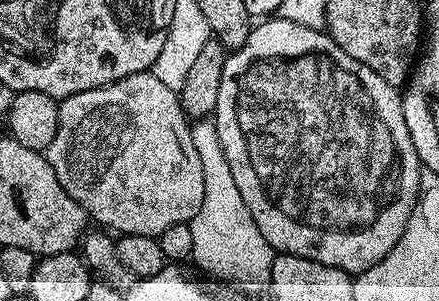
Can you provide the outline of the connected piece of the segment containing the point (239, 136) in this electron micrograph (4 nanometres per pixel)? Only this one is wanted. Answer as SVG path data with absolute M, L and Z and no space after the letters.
M277 16L267 17L253 27L244 46L239 50L231 50L226 55L226 63L220 76L220 96L216 100L216 108L212 121L220 144L224 148L224 156L232 170L232 180L243 196L252 220L268 244L275 252L291 254L343 270L346 274L357 276L368 268L375 266L400 240L404 228L408 224L408 216L412 216L412 208L418 199L420 176L423 165L418 161L418 153L412 144L412 136L408 132L408 124L404 120L402 94L395 87L389 86L372 68L360 64L360 60L352 60L344 48L340 48L329 34L322 30L301 27L300 24Z

